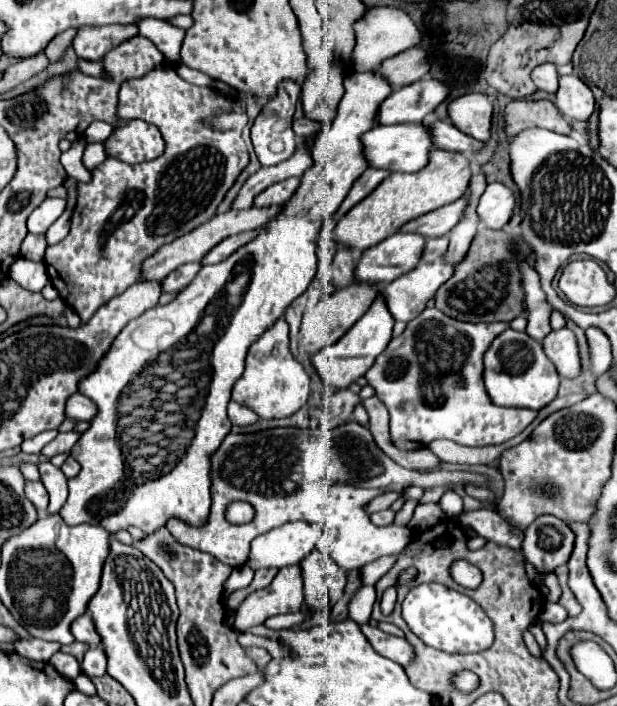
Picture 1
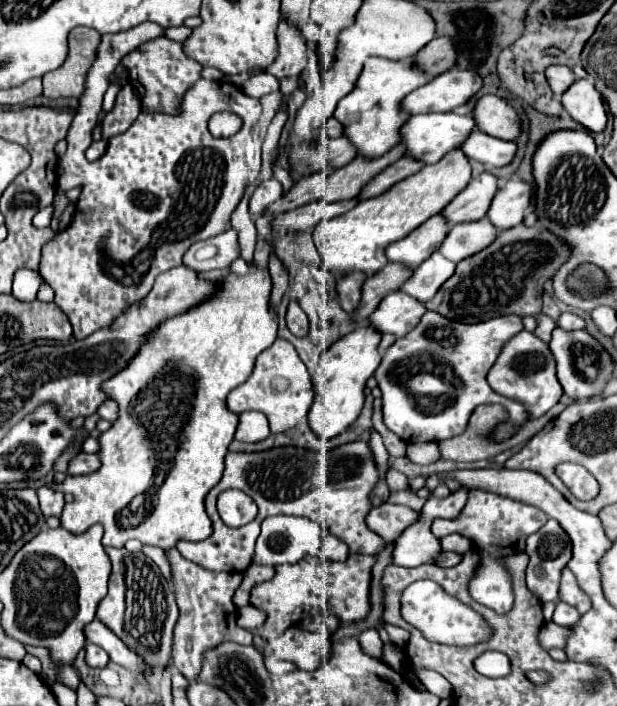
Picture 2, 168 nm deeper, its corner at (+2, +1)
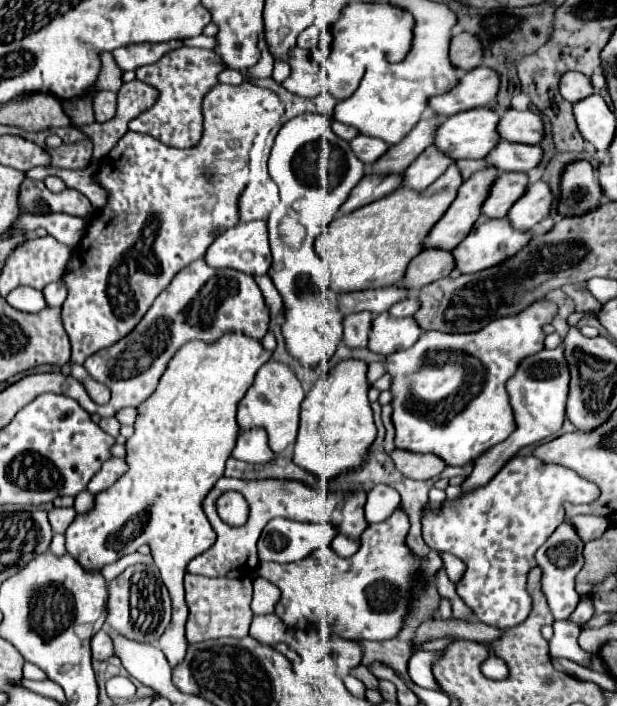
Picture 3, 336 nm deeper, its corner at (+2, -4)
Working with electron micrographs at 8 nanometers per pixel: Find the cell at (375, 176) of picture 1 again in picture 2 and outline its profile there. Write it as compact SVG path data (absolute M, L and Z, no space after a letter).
M399 159L397 163L389 165L383 173L379 173L375 179L371 179L363 191L361 191L361 199L369 199L369 197L377 197L381 193L385 193L389 187L393 187L395 183L399 183L401 179L407 179L409 175L415 175L417 171L421 171L425 167L425 163L417 163L417 159Z

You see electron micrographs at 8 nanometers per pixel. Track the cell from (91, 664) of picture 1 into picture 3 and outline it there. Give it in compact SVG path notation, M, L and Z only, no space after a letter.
M101 630L91 640L93 660L109 660L113 656L113 644L109 644L109 636Z

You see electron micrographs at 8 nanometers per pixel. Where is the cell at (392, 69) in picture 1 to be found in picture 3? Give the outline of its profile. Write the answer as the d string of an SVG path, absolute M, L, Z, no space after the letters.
M461 32L451 38L449 60L457 68L459 74L465 74L481 64L481 44L469 32Z

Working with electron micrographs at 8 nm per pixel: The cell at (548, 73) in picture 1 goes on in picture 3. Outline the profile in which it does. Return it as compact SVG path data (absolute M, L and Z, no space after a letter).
M565 72L559 80L559 92L565 100L577 102L577 100L593 94L593 86L591 86L589 78L583 76L581 72Z

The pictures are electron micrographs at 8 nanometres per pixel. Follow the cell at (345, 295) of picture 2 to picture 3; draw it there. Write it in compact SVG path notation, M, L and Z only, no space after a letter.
M355 312L343 318L343 342L347 346L367 346L367 334L371 328L371 312Z

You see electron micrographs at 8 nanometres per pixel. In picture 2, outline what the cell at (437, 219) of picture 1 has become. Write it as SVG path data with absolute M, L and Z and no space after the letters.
M485 171L477 179L471 179L469 185L443 209L445 217L451 223L463 223L481 219L489 211L489 203L493 201L493 195L497 193L499 177Z

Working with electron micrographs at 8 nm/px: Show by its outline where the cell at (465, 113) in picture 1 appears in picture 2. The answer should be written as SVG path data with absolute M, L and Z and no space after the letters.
M483 95L473 111L477 129L507 141L515 141L521 135L521 117L515 107L497 95Z

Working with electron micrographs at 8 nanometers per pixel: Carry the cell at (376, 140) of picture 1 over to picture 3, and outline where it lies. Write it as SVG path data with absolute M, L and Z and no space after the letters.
M489 108L459 112L441 120L433 144L449 158L453 156L453 160L485 158L497 144L497 120L499 116Z

